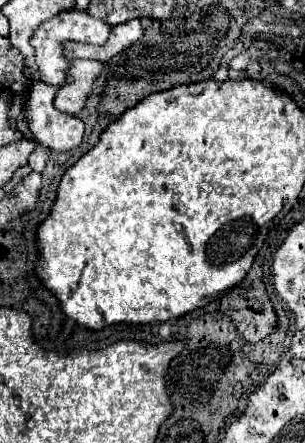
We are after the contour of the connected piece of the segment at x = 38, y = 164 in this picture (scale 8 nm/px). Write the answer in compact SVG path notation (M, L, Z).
M37 146L35 148L35 152L29 156L29 166L35 170L35 172L43 172L43 168L45 168L45 162L47 162L47 148L43 148L43 146Z

